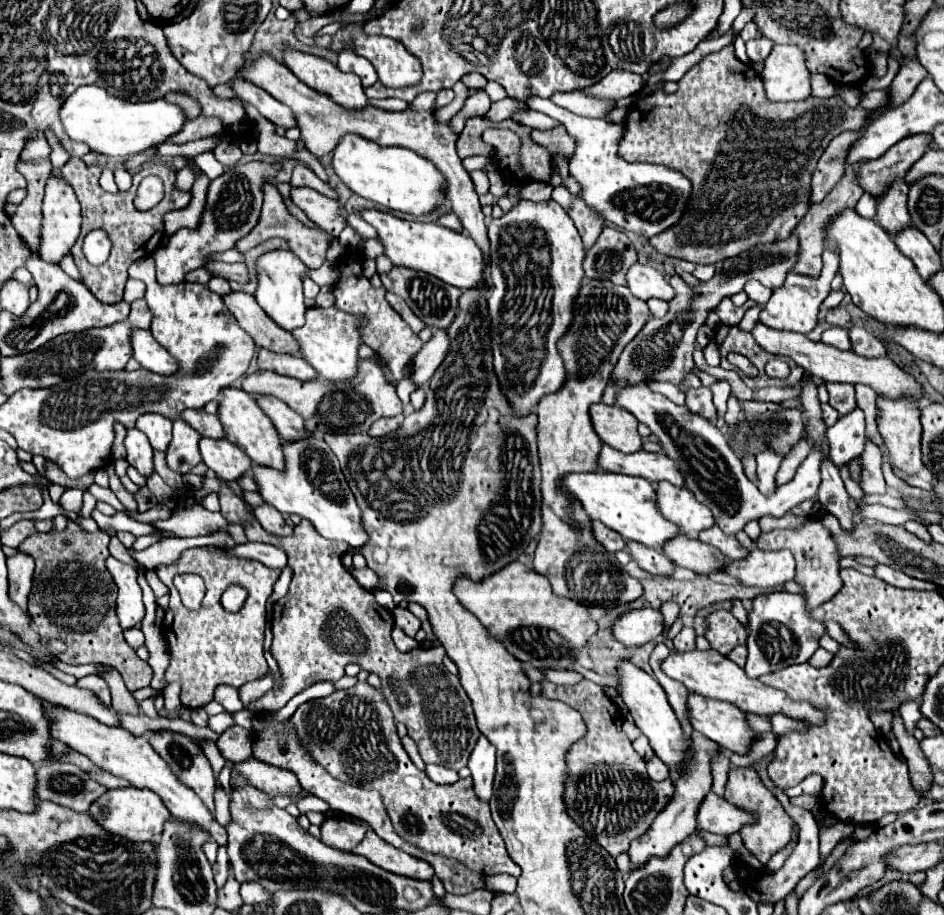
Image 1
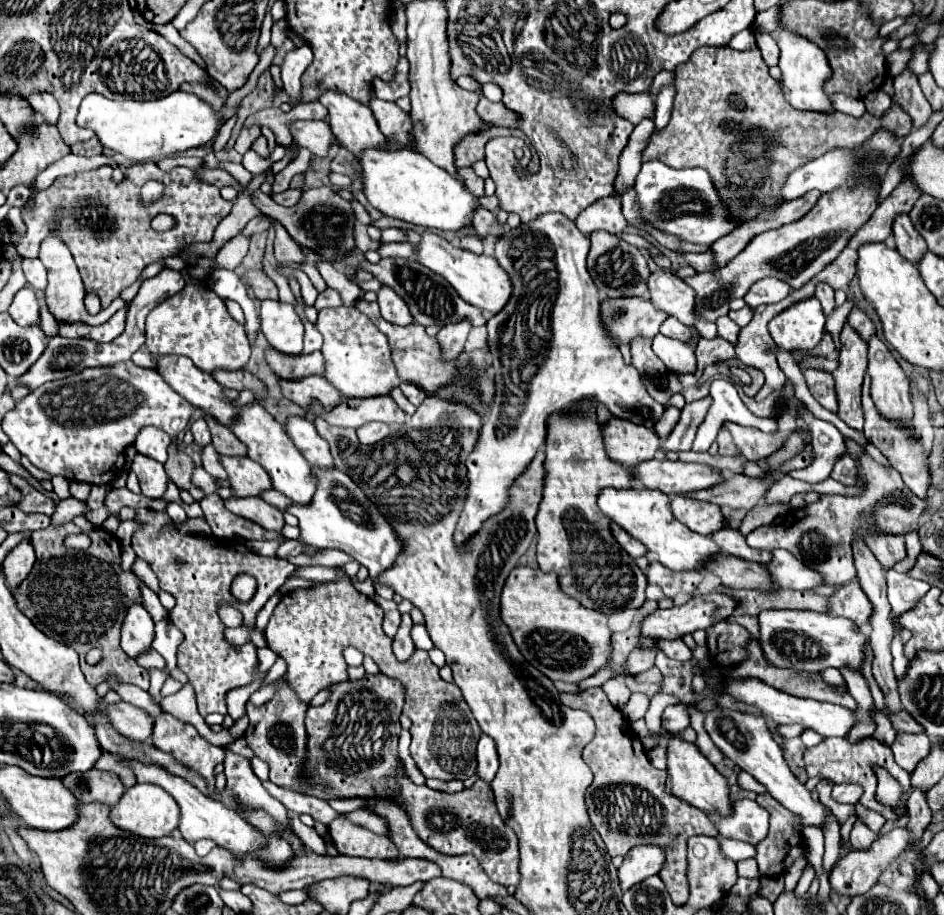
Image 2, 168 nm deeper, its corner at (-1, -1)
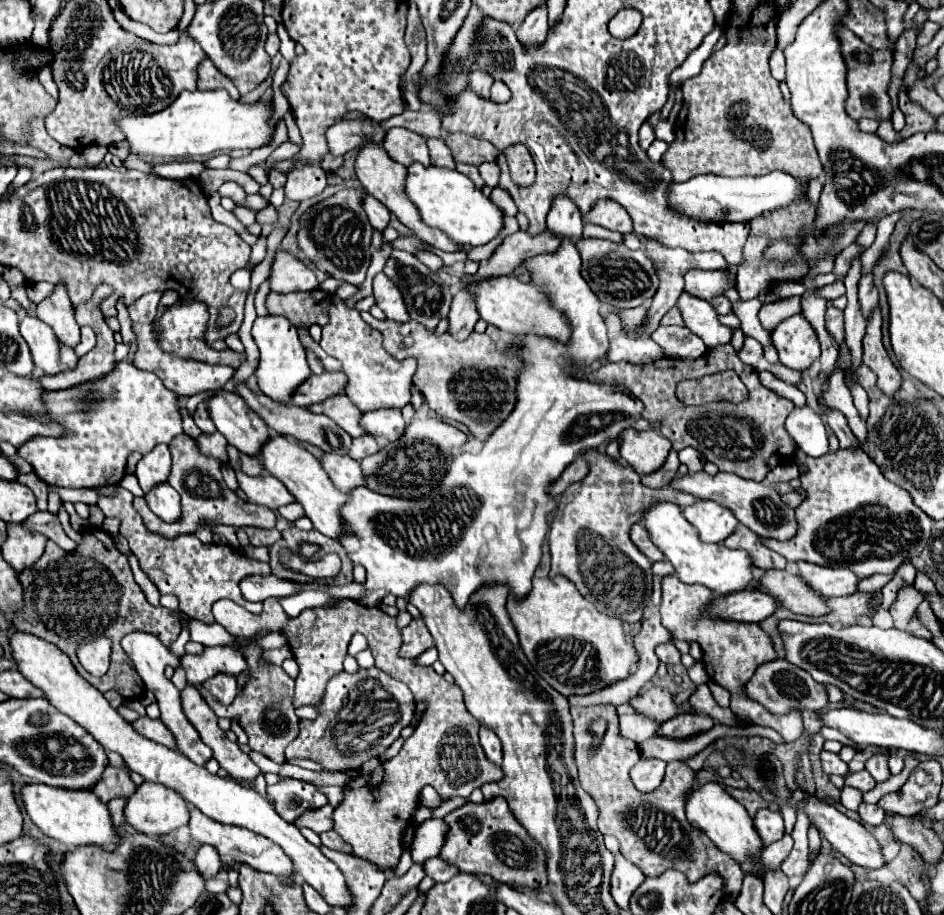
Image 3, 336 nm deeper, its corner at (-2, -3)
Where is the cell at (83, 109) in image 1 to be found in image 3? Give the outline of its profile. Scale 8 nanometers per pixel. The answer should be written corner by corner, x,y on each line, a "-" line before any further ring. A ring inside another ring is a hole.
184,91
160,113
126,117
120,129
136,155
152,157
204,157
216,151
258,149
270,145
276,125
272,121
272,99
244,103
228,95
228,91

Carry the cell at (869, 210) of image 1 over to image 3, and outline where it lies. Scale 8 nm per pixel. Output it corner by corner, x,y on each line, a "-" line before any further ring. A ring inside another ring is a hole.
800,315
788,317
772,331
772,345
778,351
780,363
796,371
806,371
820,357
820,345
812,333
812,325

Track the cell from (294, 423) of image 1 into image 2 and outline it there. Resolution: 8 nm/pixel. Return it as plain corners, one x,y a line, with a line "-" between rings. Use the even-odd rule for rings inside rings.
291,415
285,421
285,431
289,439
295,443
299,453
311,463
319,467
331,467
333,457
329,451
329,443
315,431
315,423
307,417

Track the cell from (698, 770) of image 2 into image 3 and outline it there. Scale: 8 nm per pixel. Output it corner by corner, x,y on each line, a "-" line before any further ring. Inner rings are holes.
718,783
698,785
696,791
692,791
688,795
686,815
688,815
688,821
692,825
696,825
700,831
704,831
720,851
730,855
740,867
748,867
748,869
744,869
746,873
752,873
760,879
764,877
764,873
768,869
762,869
762,863
756,861
764,849
764,843
754,829
754,821
746,813
746,809
734,797
730,797

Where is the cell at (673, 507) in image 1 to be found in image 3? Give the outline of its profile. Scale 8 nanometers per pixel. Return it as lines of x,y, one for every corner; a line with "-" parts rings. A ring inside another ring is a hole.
696,501
682,513
698,529
700,539
706,543
722,543
738,525
734,513
716,501

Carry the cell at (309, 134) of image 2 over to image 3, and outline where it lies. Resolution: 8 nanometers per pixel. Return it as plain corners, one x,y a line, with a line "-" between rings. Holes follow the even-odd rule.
360,119
340,121
340,123
332,125
332,129
328,129
328,133
326,133
328,147
336,155
344,155
348,151
362,149
368,141
382,145
384,137
386,137
386,129
382,129
378,123
360,121

